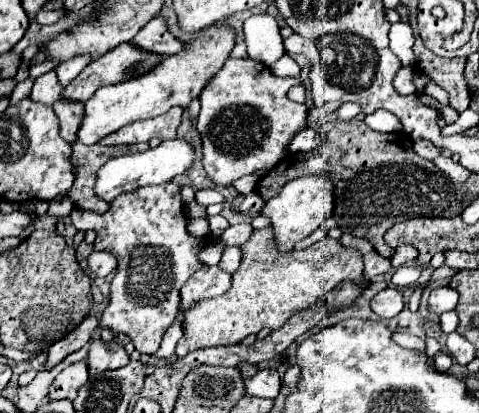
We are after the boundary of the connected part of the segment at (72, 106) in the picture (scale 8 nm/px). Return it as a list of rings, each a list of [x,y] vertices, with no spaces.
[[[59,97],[55,103],[53,103],[53,111],[57,113],[59,117],[59,127],[61,127],[61,137],[69,143],[75,141],[75,135],[77,135],[77,127],[81,123],[81,107],[83,103],[77,103],[77,101],[69,101],[65,97]]]

